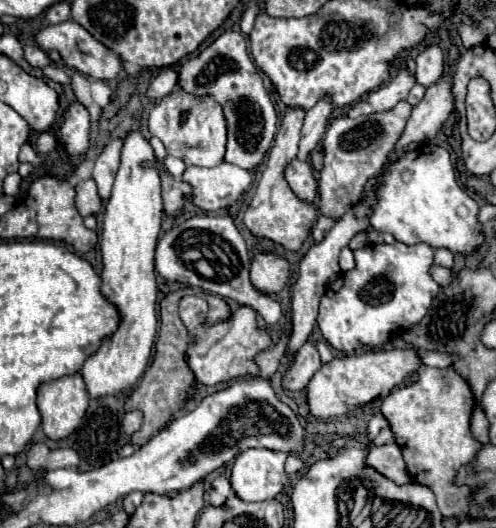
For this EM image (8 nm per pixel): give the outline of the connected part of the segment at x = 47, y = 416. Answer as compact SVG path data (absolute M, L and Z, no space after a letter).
M81 374L63 376L37 388L37 406L43 432L51 440L67 438L85 416L89 394Z

